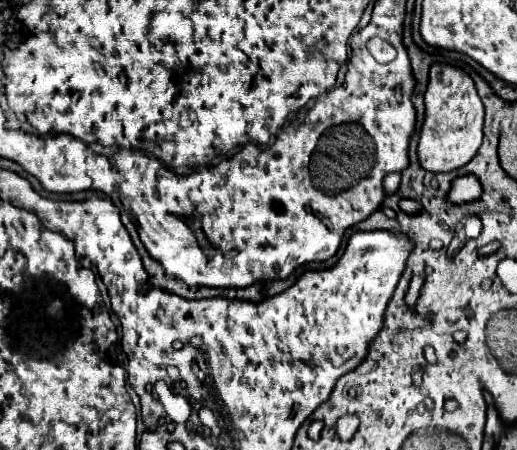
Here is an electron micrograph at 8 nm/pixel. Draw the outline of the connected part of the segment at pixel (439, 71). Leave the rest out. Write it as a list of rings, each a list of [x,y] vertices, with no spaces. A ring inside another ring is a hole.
[[[434,63],[430,69],[430,83],[424,93],[426,113],[418,141],[418,161],[422,169],[444,173],[464,167],[482,143],[484,105],[476,93],[472,79],[458,67]]]

